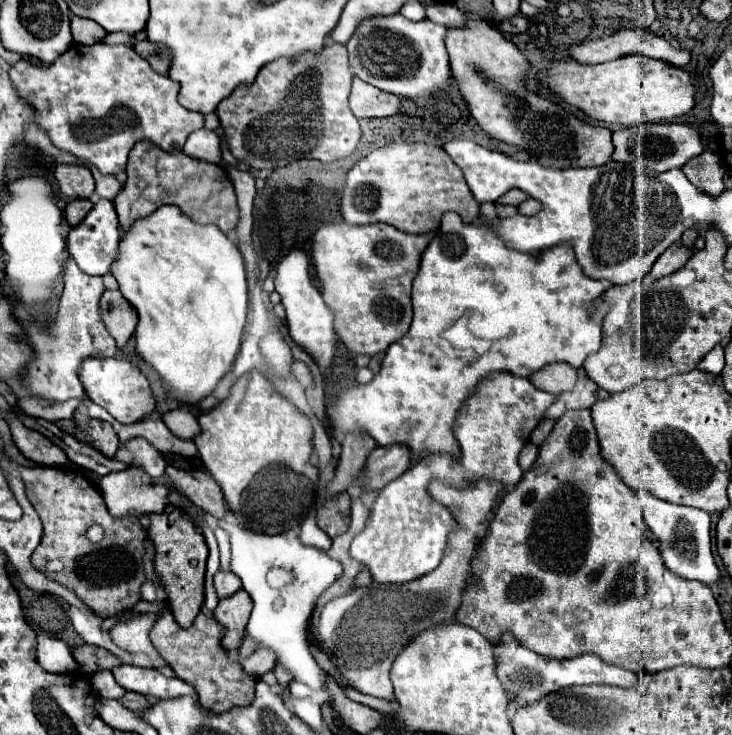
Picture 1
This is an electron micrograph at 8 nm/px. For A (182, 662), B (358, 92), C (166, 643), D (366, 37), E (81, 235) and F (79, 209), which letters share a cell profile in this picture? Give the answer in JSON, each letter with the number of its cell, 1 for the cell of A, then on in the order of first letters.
{"A":1,"B":2,"C":1,"D":3,"E":4,"F":5}

